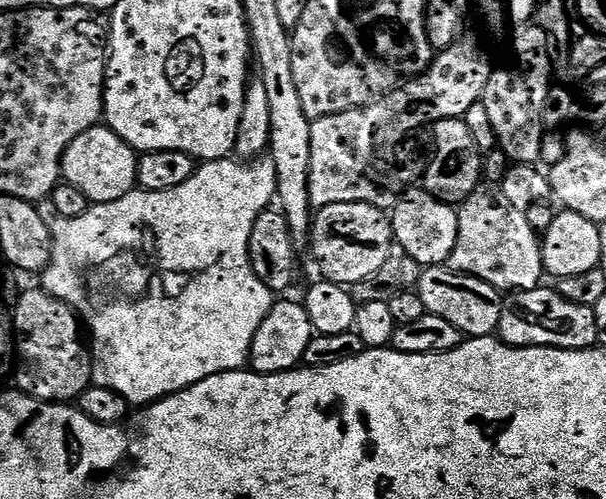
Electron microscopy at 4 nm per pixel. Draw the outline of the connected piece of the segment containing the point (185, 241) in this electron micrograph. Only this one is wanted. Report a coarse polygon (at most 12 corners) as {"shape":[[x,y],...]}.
{"shape":[[270,158],[47,219],[94,386],[248,366]]}

